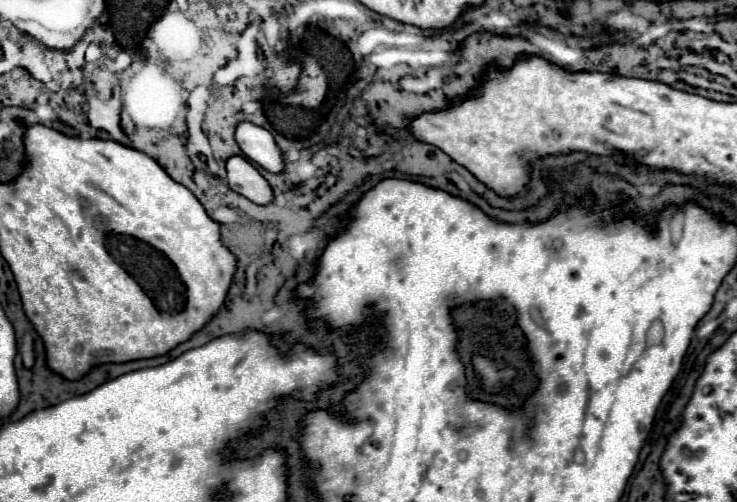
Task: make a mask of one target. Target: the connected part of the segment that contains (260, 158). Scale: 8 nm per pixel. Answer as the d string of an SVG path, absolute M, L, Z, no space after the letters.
M244 121L236 127L236 141L242 153L250 161L258 163L262 169L270 173L282 173L286 169L282 149L278 147L274 135L268 129Z

